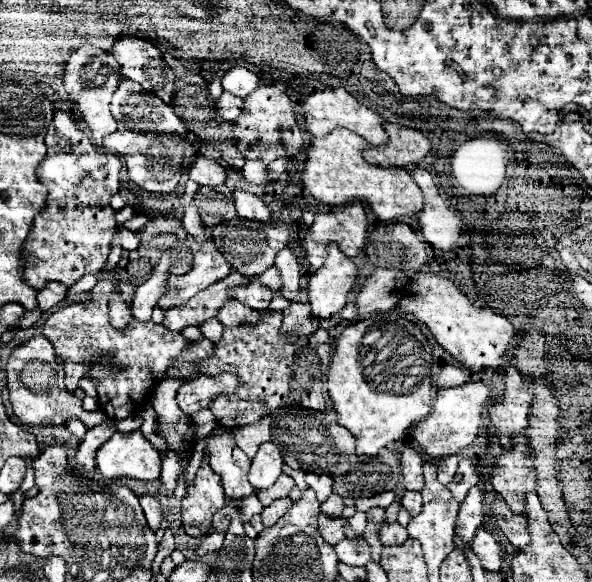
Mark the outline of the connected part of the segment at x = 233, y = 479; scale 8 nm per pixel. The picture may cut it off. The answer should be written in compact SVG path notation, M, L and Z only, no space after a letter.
M218 428L206 438L204 454L208 456L210 468L222 476L222 486L226 496L254 494L256 490L248 484L250 458L236 446L236 440L230 430Z

